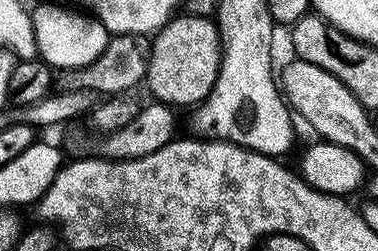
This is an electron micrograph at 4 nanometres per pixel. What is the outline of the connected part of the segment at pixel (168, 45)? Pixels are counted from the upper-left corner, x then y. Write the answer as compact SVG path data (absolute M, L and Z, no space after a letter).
M173 16L171 21L156 30L151 38L152 50L150 51L150 63L146 86L153 93L155 100L163 105L178 107L178 105L190 105L196 107L207 99L214 83L218 79L220 70L220 26L211 16L208 17L180 17Z

